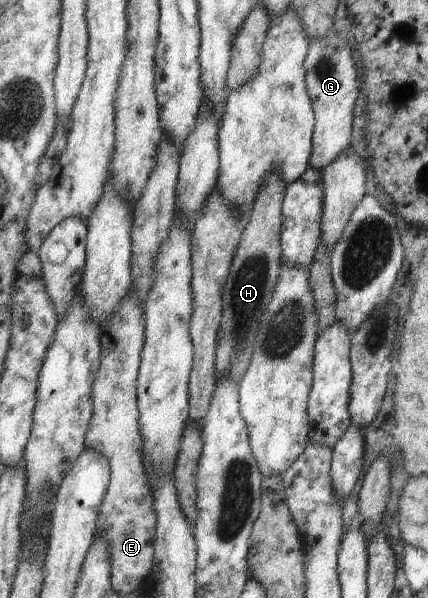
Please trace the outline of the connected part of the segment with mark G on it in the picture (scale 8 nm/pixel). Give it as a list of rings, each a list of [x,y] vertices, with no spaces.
[[[332,31],[323,40],[308,44],[305,58],[306,93],[314,114],[308,168],[322,172],[338,154],[347,150],[351,138],[351,110],[358,90],[359,72],[352,44],[346,36]]]

